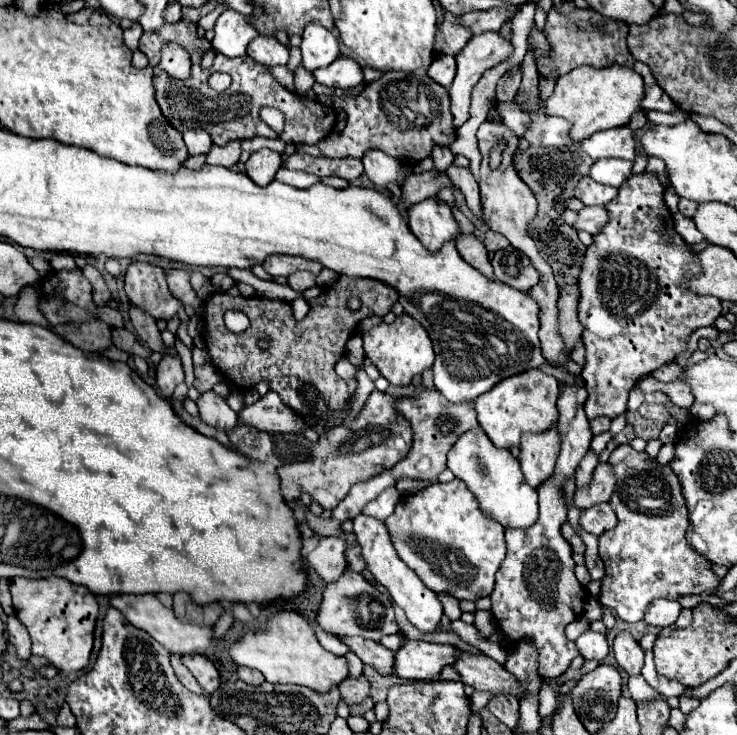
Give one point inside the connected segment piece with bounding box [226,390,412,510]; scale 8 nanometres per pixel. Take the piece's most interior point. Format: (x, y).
(378, 438)

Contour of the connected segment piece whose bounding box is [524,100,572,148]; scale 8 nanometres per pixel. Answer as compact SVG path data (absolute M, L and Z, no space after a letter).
M540 102L540 110L538 114L532 114L532 124L526 132L526 140L530 142L530 146L564 146L564 144L572 144L572 140L568 140L568 122L564 118L548 118L542 116L542 104Z

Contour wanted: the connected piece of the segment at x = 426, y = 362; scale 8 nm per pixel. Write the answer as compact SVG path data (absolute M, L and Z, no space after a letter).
M402 314L392 324L380 324L364 334L364 352L380 374L394 386L408 386L414 376L434 364L434 350L428 332L408 314Z

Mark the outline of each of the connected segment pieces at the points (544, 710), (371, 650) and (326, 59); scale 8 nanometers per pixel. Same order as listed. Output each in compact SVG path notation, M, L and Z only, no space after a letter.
M546 686L546 688L542 688L540 690L540 694L538 694L538 698L540 698L540 708L538 708L538 714L544 718L546 714L550 716L552 712L554 712L554 708L556 708L556 690L558 690L560 686Z
M344 638L342 640L364 664L372 666L380 676L394 674L394 652L384 648L380 642L364 640L364 638Z
M320 24L306 26L300 50L302 50L302 66L308 72L314 72L320 66L328 66L340 56L336 34Z

